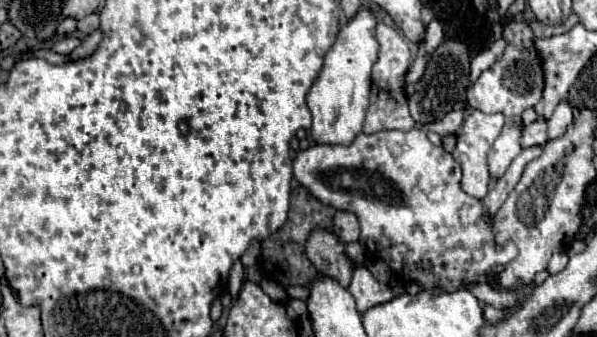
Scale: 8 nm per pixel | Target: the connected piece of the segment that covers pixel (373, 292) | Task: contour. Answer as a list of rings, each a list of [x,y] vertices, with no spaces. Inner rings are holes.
[[[358,268],[354,270],[352,282],[348,286],[348,292],[354,296],[358,312],[366,312],[372,306],[390,302],[394,298],[394,292],[390,290],[390,286],[380,284],[366,268]]]

